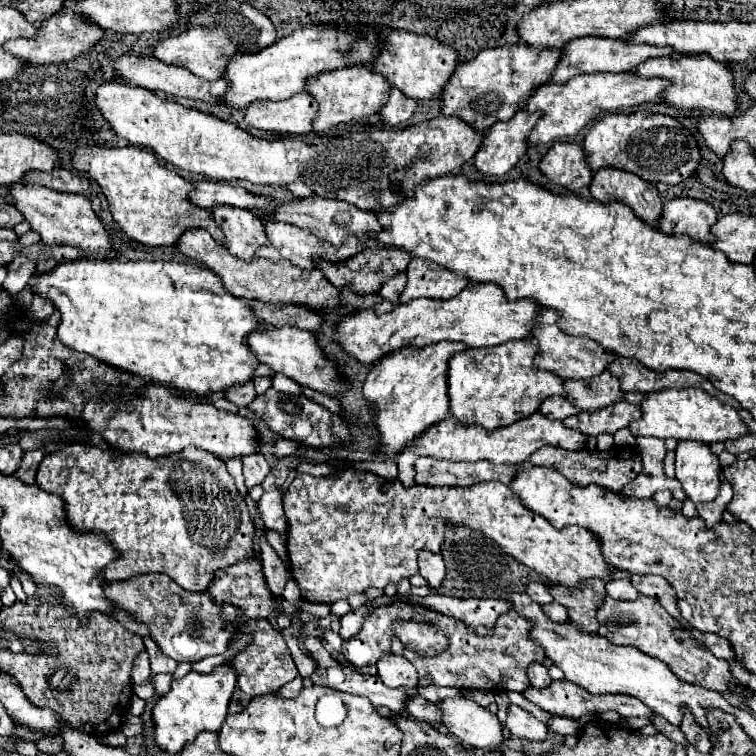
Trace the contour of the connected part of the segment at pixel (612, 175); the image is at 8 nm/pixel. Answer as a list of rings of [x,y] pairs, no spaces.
[[[602,168],[594,172],[590,194],[598,202],[624,202],[634,208],[634,214],[654,224],[662,216],[662,198],[654,184],[638,178],[632,172],[616,170],[616,168]]]

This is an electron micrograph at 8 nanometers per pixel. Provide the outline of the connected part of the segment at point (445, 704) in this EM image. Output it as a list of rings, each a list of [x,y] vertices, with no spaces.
[[[444,698],[438,702],[442,724],[448,732],[474,748],[494,748],[502,744],[500,720],[468,698]]]

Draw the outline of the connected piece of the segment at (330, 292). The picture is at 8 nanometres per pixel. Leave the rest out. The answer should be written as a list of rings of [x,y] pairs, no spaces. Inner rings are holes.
[[[206,230],[184,232],[182,238],[178,240],[176,248],[184,256],[202,262],[206,268],[210,268],[214,274],[218,274],[224,280],[224,286],[232,296],[246,298],[246,300],[262,300],[262,302],[276,304],[276,306],[298,304],[298,306],[306,306],[316,312],[320,312],[320,310],[332,312],[332,310],[344,308],[340,302],[340,290],[336,286],[332,286],[318,268],[306,272],[306,270],[292,266],[288,260],[280,260],[276,264],[270,260],[264,260],[264,258],[254,258],[252,262],[238,260],[224,246],[220,246]]]

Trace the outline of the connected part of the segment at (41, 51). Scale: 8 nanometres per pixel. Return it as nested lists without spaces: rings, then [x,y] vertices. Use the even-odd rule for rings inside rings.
[[[62,10],[56,16],[50,16],[48,20],[44,20],[38,26],[38,34],[34,40],[26,40],[26,38],[18,38],[18,40],[8,40],[4,44],[4,50],[34,64],[34,66],[44,66],[44,64],[56,64],[56,62],[68,62],[76,56],[88,54],[100,40],[102,40],[104,30],[98,28],[98,24],[90,24],[88,20],[82,20],[82,16],[70,12],[70,10]]]

